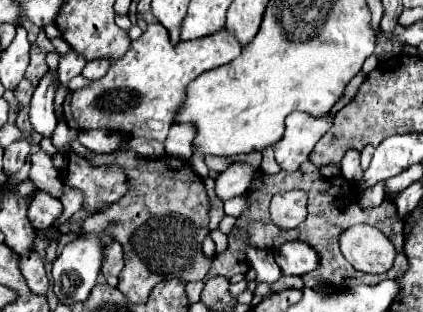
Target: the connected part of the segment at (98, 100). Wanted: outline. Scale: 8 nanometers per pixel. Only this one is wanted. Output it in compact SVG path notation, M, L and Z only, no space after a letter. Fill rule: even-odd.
M159 22L149 24L143 36L131 42L125 56L111 60L111 68L101 80L67 94L63 118L75 130L99 128L165 142L169 126L175 122L175 116L187 96L187 84L191 84L191 80L199 74L231 62L239 56L241 48L243 46L235 34L227 28L221 28L203 40L181 40L171 44L171 40L167 40L167 30Z

